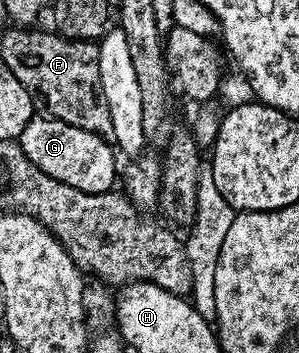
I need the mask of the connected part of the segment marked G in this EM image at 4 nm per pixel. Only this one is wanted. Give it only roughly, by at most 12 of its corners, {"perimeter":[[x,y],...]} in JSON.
{"perimeter":[[36,115],[16,140],[44,175],[89,193],[119,176],[105,137]]}

